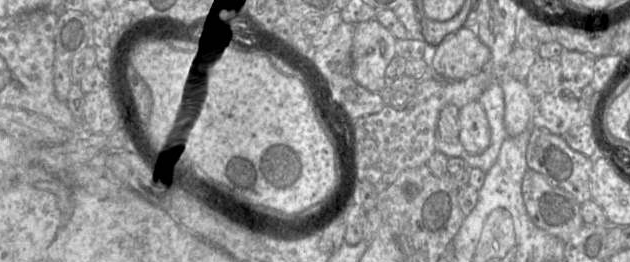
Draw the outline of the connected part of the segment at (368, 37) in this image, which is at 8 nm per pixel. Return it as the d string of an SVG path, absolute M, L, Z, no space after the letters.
M376 19L355 25L352 45L352 75L373 93L387 86L386 69L396 53L397 39Z

